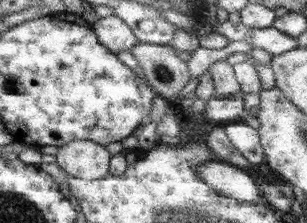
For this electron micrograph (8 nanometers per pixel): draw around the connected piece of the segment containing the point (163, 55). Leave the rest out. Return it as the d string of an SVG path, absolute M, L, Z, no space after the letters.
M139 42L130 52L139 61L147 82L158 96L176 105L178 94L192 80L189 62L182 60L170 45Z

